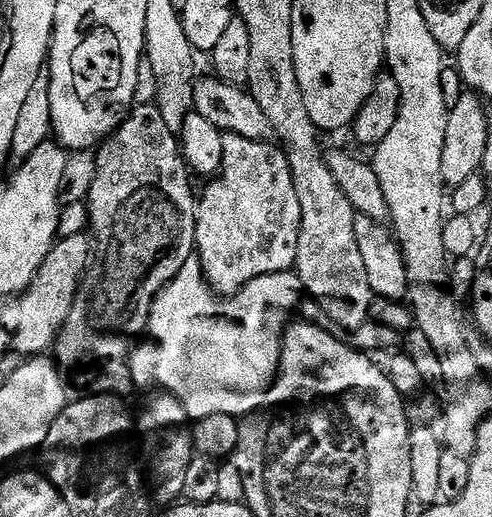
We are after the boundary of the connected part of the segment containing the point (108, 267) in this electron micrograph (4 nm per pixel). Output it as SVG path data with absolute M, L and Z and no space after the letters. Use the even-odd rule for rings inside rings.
M156 105L149 107L134 106L121 123L121 126L96 148L95 154L97 157L95 181L91 184L91 193L87 200L89 207L88 230L91 232L91 238L95 244L95 262L90 266L85 278L82 279L71 313L67 317L65 324L61 326L61 332L57 334L55 362L58 368L64 369L66 372L68 372L67 370L93 371L90 375L81 375L77 379L78 385L89 387L85 389L88 389L90 392L99 395L129 397L129 394L134 394L135 391L133 374L130 373L127 362L131 354L131 342L129 343L129 339L135 338L136 335L144 336L148 332L149 318L161 290L177 276L179 269L183 269L183 265L187 265L189 259L194 258L197 245L197 209L199 199L196 194L193 196L192 181L194 182L194 180L191 178L189 168L185 166L185 156L181 154L181 144L178 136L171 129L167 129L167 121L163 121L163 113Z

